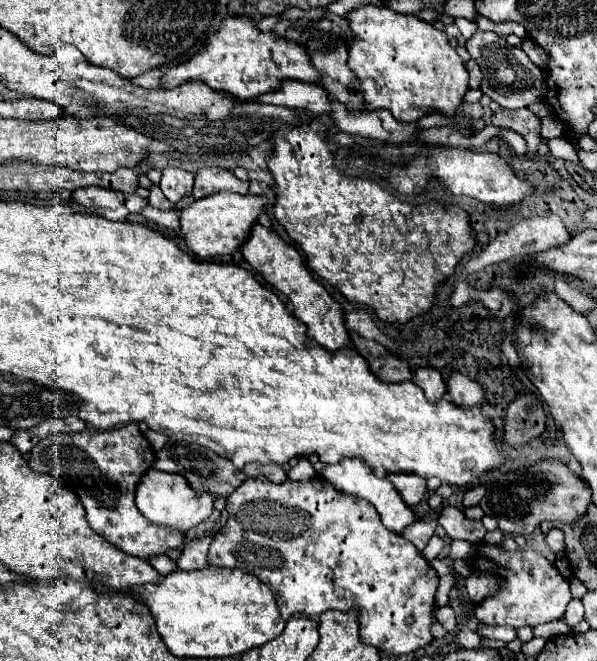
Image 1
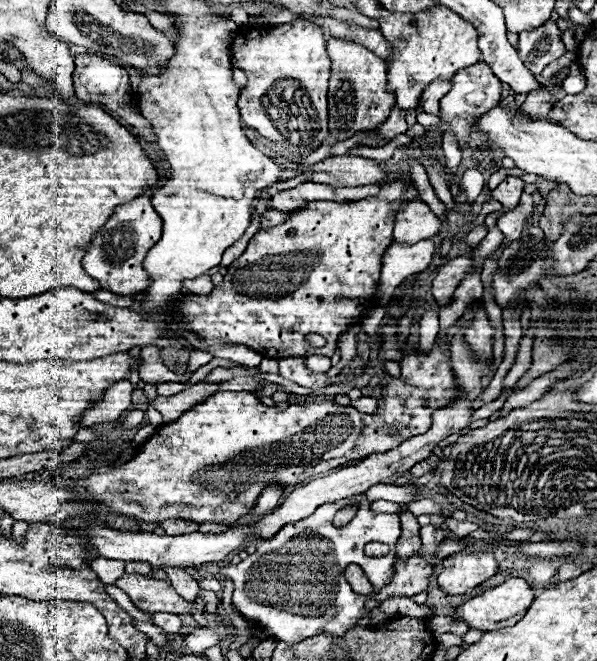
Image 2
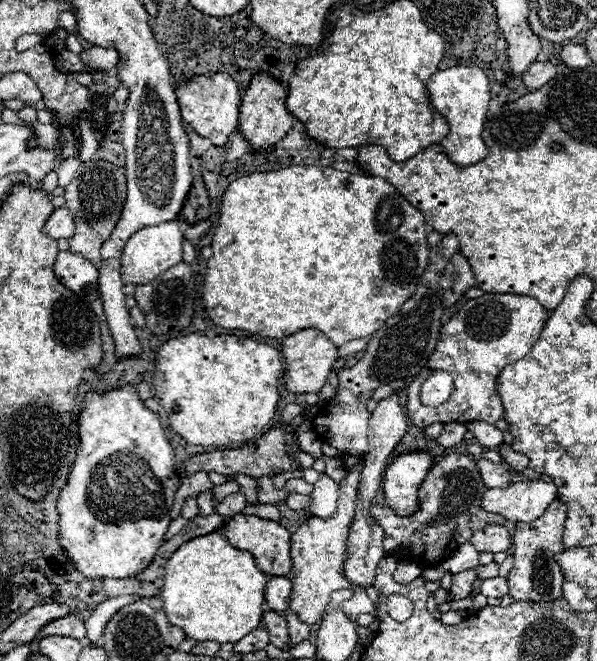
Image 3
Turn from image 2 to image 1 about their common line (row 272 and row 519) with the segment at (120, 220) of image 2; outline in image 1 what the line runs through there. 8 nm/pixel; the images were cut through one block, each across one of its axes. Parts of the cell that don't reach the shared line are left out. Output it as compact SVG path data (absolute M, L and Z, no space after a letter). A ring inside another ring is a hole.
M138 424L116 430L86 428L72 434L52 434L42 438L32 450L28 464L34 472L64 480L82 500L90 526L126 554L148 558L182 546L182 532L150 524L134 504L134 488L140 476L152 468L154 450L142 436Z

